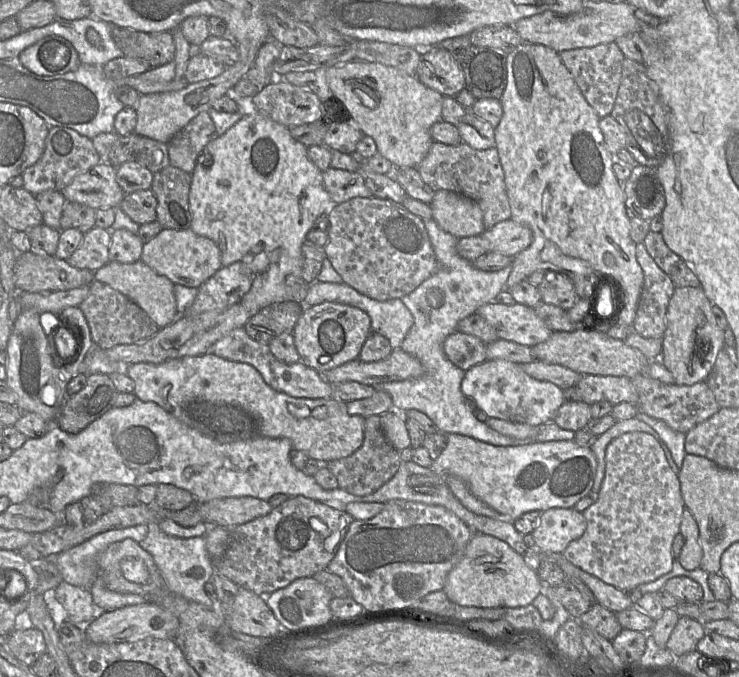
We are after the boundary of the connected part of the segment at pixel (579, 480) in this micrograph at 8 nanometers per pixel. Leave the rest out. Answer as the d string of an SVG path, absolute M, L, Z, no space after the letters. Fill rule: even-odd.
M446 434L446 437L446 447L432 463L434 473L452 475L461 479L476 498L510 521L530 511L544 512L551 508L573 508L592 489L597 469L596 457L591 448L579 446L574 440L499 447L459 434Z

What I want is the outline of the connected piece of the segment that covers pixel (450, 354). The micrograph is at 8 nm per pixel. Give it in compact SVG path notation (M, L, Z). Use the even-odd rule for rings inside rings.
M459 331L444 340L443 350L447 358L464 371L487 360L486 344L476 336Z

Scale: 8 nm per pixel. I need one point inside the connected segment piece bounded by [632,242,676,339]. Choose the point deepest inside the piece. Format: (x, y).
(658, 287)

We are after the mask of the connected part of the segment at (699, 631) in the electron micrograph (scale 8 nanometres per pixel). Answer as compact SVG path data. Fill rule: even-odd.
M681 616L668 639L666 647L676 657L679 657L696 650L698 642L704 635L703 622L687 616Z

